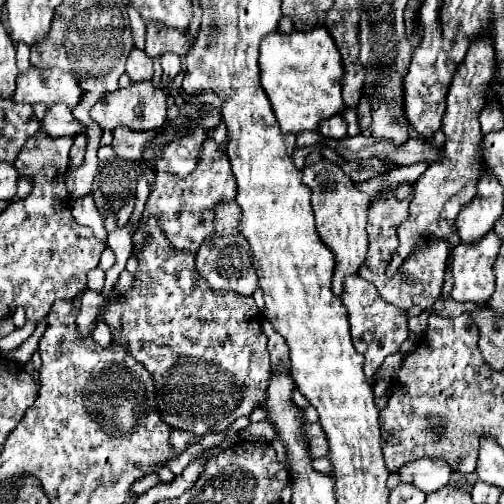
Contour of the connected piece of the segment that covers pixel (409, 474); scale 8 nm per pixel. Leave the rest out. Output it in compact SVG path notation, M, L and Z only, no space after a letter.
M422 457L412 463L406 463L400 469L400 473L402 473L402 483L414 483L424 493L432 493L450 483L454 469L444 459Z

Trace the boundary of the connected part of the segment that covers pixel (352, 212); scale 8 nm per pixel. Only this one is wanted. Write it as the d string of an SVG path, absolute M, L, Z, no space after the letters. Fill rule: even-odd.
M320 159L318 163L306 165L302 169L304 185L312 189L312 207L316 215L316 229L320 233L320 239L334 251L336 255L336 269L332 279L332 291L340 295L342 283L346 275L354 275L358 267L366 259L368 251L368 237L366 237L366 209L370 203L370 197L356 189L354 181L342 171L340 165Z

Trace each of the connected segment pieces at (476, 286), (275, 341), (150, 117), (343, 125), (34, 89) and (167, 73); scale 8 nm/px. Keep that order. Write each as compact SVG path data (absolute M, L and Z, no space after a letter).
M490 231L488 235L484 235L476 245L456 245L452 249L452 273L454 273L454 289L452 289L452 299L454 301L470 301L470 303L476 303L480 307L484 307L488 303L488 299L492 297L494 293L494 287L496 287L496 279L494 279L494 261L496 261L496 255L500 251L500 237Z
M262 319L262 331L268 337L268 351L272 359L272 369L276 369L278 361L288 361L288 345L284 343L284 337L272 327L268 319Z
M132 83L126 89L116 89L112 93L106 93L102 101L98 101L90 109L90 117L100 125L104 131L112 131L118 125L126 125L134 131L148 131L162 127L166 123L166 109L168 109L168 93L164 89L140 89L140 83Z
M334 115L332 119L320 123L320 133L330 139L344 139L346 131L348 131L348 123L344 121L342 115Z
M32 66L25 73L18 75L18 89L12 97L14 103L44 103L48 109L54 103L66 103L70 109L76 107L80 101L82 89L78 87L78 81L72 73L66 73L62 69L50 69L46 71L46 79L42 79L42 71Z
M164 53L164 55L160 55L160 61L162 61L162 71L164 71L162 81L174 79L174 77L180 73L180 69L182 69L182 61L180 61L180 57L174 55L174 53Z

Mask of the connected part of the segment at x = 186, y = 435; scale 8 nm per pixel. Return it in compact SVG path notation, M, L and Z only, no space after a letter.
M174 429L174 433L172 433L172 450L176 456L179 456L186 451L189 445L199 440L200 436L195 433Z

